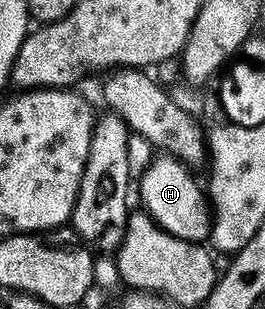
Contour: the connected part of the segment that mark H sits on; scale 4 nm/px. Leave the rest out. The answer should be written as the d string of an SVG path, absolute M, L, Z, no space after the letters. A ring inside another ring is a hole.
M156 155L144 174L139 174L140 201L143 212L151 215L163 229L178 239L204 243L212 232L210 202L205 190L192 178L193 170L177 157Z

